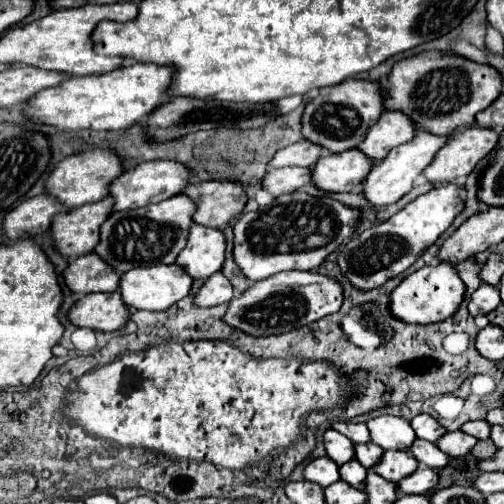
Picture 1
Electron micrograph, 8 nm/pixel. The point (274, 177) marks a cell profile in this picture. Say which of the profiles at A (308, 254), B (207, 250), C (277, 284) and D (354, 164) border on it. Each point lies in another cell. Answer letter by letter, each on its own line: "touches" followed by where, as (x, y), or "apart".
A: touches (288, 192)
B: apart
C: apart
D: touches (311, 174)

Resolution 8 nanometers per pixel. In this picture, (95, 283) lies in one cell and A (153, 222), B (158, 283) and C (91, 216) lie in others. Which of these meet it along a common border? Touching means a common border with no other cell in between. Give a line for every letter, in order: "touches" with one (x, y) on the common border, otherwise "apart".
A: touches (106, 262)
B: touches (119, 282)
C: touches (81, 256)

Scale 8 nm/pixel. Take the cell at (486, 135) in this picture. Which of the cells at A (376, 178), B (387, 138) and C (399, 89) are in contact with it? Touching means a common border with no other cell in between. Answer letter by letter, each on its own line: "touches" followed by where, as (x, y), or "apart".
A: touches (436, 154)
B: apart
C: touches (462, 127)

